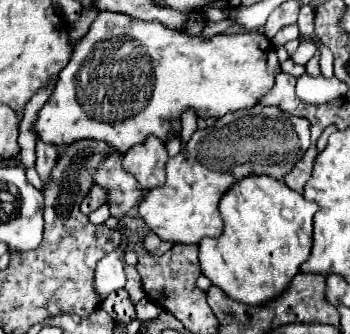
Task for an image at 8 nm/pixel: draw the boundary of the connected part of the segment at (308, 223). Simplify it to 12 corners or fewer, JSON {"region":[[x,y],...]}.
{"region":[[246,176],[220,200],[200,268],[230,298],[284,292],[318,206]]}

